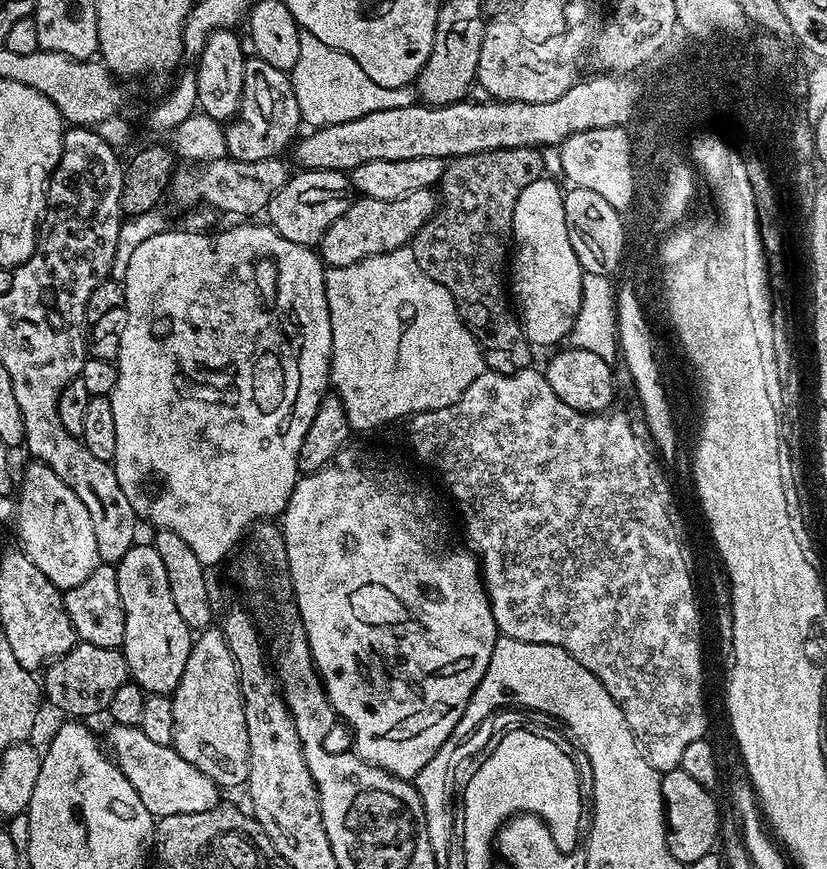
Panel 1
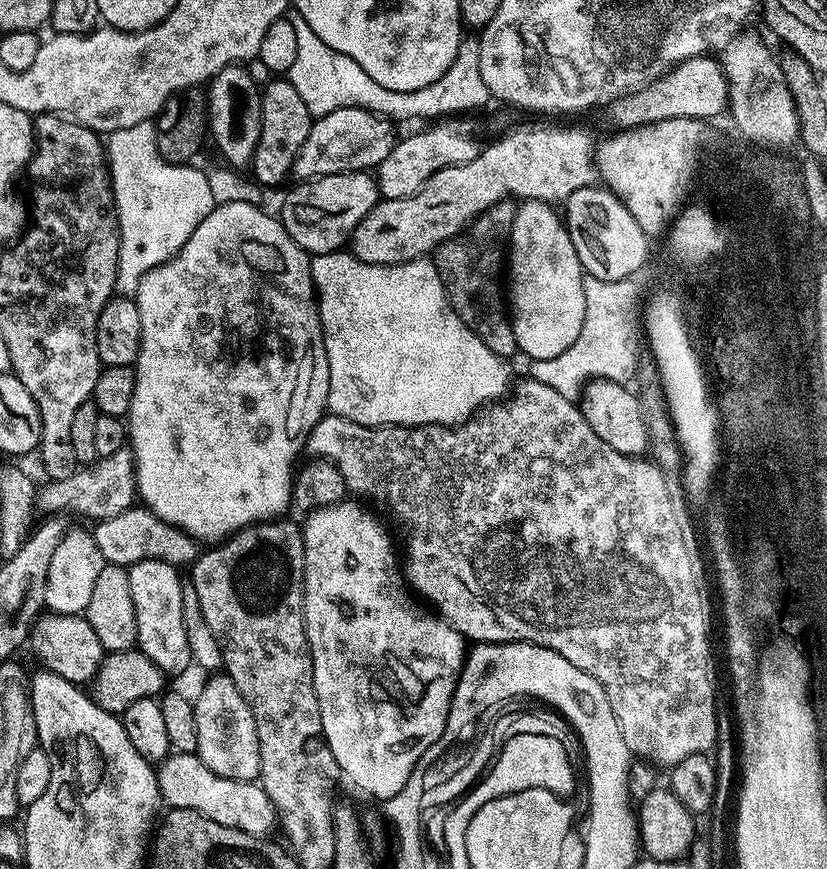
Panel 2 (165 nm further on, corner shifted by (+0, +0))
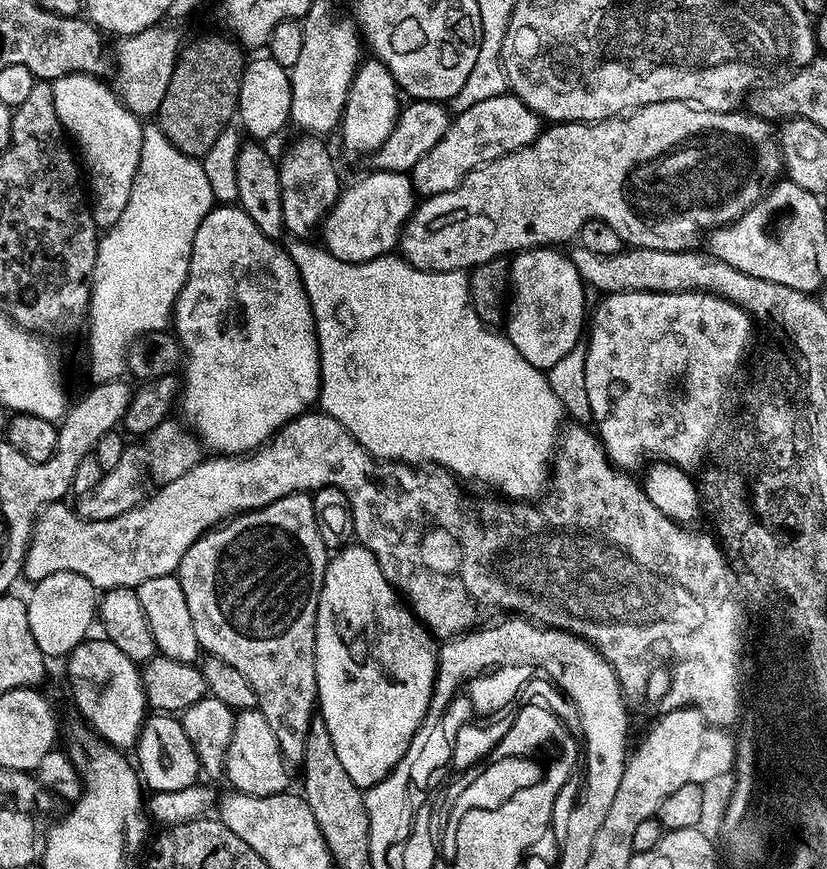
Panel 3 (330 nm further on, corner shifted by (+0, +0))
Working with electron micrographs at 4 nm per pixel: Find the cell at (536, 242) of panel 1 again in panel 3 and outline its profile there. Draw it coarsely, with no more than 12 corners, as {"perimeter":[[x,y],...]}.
{"perimeter":[[556,246],[510,260],[506,335],[551,368],[578,347],[586,285]]}

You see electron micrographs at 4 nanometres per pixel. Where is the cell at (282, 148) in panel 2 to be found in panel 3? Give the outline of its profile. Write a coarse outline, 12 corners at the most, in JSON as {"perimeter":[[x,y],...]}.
{"perimeter":[[315,135],[279,157],[283,231],[308,238],[340,197]]}

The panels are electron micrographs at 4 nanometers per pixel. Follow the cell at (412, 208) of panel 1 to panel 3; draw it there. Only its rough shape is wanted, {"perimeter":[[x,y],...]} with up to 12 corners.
{"perimeter":[[687,100],[552,122],[421,199],[423,272],[575,241],[687,252],[784,171]]}

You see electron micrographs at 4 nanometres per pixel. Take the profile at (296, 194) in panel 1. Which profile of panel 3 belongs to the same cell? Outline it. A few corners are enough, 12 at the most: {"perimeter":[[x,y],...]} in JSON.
{"perimeter":[[372,170],[324,217],[351,264],[389,255],[417,203],[409,173]]}

